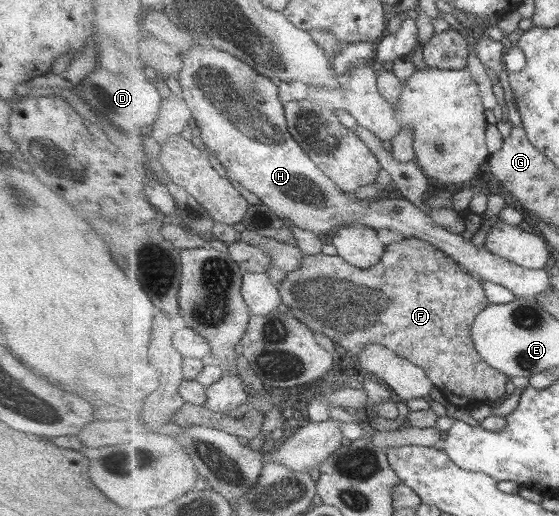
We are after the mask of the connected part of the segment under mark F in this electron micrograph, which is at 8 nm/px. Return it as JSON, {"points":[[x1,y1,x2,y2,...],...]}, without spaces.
{"points":[[405,237,403,240,391,242,386,245,386,251,384,252,381,262,367,270,348,264,348,262,339,255,324,255,322,252,315,255,306,255,304,261,302,261,302,267,296,269,296,271,288,272,288,277,286,278,282,286,278,289,283,298,283,303,289,308,289,311,292,311,302,323,311,327,315,332,320,331,320,333,325,333,328,337,353,354,358,356,358,353,362,353,364,347,366,347,368,343,386,345,388,349,396,351,398,355,404,355,404,359,412,359,412,363,415,363,418,367,424,368,424,371,426,371,432,382,435,383,435,387,442,393,443,397,456,407,473,409,484,406,489,402,497,404,505,398,506,391,508,391,506,387,508,387,509,375,492,367,492,365,480,355,480,352,476,349,474,340,472,340,472,323,475,323,478,314,482,313,482,311,491,304,488,303,488,299,486,299,484,285,482,285,480,277,475,277,472,273,467,272,455,259,452,259,444,250,440,250,440,248,437,248,434,244,418,237]]}

